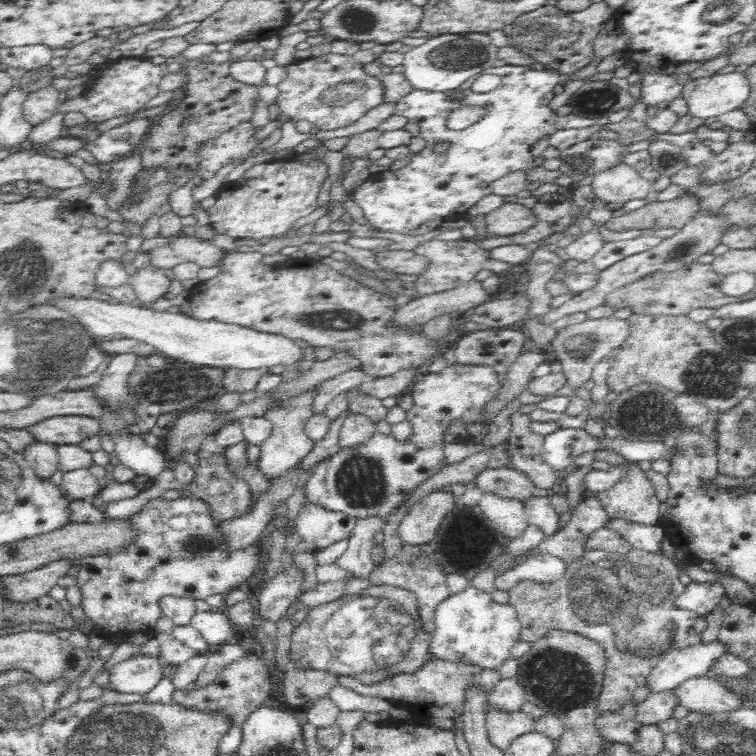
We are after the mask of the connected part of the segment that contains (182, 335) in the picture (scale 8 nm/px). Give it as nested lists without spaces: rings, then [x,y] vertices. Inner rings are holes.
[[[94,297],[82,300],[48,300],[47,304],[68,312],[98,338],[120,336],[123,339],[139,339],[140,342],[157,348],[157,352],[168,360],[190,365],[196,364],[196,366],[210,366],[210,368],[218,369],[267,370],[270,366],[277,364],[284,364],[288,367],[305,355],[312,356],[310,350],[301,349],[294,343],[294,340],[286,336],[258,332],[256,329],[225,322],[198,320],[180,312],[155,311],[144,306],[137,307],[117,302],[108,304]]]

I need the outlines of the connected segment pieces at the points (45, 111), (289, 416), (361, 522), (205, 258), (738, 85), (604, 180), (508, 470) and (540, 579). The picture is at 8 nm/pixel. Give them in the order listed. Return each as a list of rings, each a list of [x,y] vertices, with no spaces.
[[[50,85],[30,94],[27,94],[26,100],[22,106],[22,114],[32,126],[40,124],[55,113],[58,103],[59,92]]]
[[[316,388],[303,392],[283,403],[276,403],[263,414],[263,417],[272,424],[272,432],[270,437],[259,446],[261,452],[256,465],[268,480],[271,481],[277,476],[286,474],[298,463],[302,463],[303,458],[312,450],[313,442],[305,434],[305,424],[313,415],[314,394],[316,394]]]
[[[390,517],[386,519],[357,519],[355,527],[348,536],[346,552],[336,560],[336,564],[348,571],[348,576],[358,579],[368,579],[375,569],[376,563],[372,560],[372,548],[376,546],[374,536],[383,532]]]
[[[179,235],[177,241],[169,245],[148,250],[151,264],[158,268],[173,269],[183,262],[194,262],[198,267],[219,266],[226,250],[210,241],[203,241],[194,236]]]
[[[733,71],[692,79],[683,86],[681,97],[686,100],[688,113],[707,119],[740,108],[749,94],[748,79]]]
[[[623,163],[614,169],[596,174],[591,185],[597,199],[604,203],[624,205],[628,200],[645,199],[651,192],[652,182],[645,180],[635,169]]]
[[[514,467],[485,468],[472,484],[480,492],[492,492],[502,498],[523,501],[532,497],[534,483]]]
[[[538,554],[518,562],[514,568],[506,570],[494,579],[496,590],[508,592],[518,581],[532,580],[537,583],[551,583],[560,580],[567,565],[557,556]]]

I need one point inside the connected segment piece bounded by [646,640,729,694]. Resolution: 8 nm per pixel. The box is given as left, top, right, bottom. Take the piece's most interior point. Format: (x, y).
(677, 666)

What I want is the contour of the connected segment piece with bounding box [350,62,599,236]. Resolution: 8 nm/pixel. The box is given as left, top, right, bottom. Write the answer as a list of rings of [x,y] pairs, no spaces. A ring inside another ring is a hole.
[[[535,62],[528,67],[522,65],[490,67],[485,72],[500,76],[500,84],[492,91],[486,93],[472,91],[470,89],[472,83],[478,77],[474,75],[453,91],[430,92],[413,89],[410,94],[406,94],[404,98],[396,102],[394,114],[404,116],[409,122],[416,122],[419,125],[420,137],[426,141],[426,147],[424,151],[412,154],[413,158],[410,163],[400,170],[389,169],[387,172],[371,174],[364,184],[350,196],[354,204],[364,211],[368,223],[376,227],[378,231],[421,236],[450,220],[458,221],[458,218],[462,218],[462,214],[470,210],[478,200],[493,194],[490,190],[492,182],[512,172],[530,172],[535,166],[531,148],[538,140],[552,137],[558,129],[583,129],[598,123],[599,118],[586,118],[586,116],[572,113],[558,116],[555,113],[549,106],[549,102],[554,98],[552,93],[554,86],[560,83],[564,76],[557,70],[546,69],[540,62]],[[453,92],[461,92],[462,98],[451,100],[449,96]],[[462,106],[480,106],[486,110],[484,118],[492,118],[492,120],[478,120],[464,130],[448,130],[445,125],[447,116]],[[444,142],[450,143],[451,148],[446,153],[434,153],[436,143]]]

